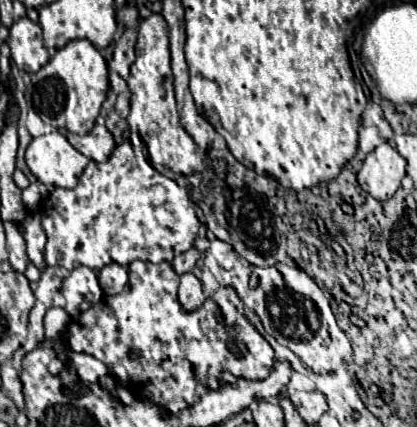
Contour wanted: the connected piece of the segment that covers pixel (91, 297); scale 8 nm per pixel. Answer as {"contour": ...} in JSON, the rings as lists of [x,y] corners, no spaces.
{"contour":[[[86,266],[74,268],[70,276],[64,278],[60,292],[66,298],[64,310],[70,314],[70,318],[78,318],[82,312],[102,300],[102,288],[98,284],[98,278],[94,270]]]}

